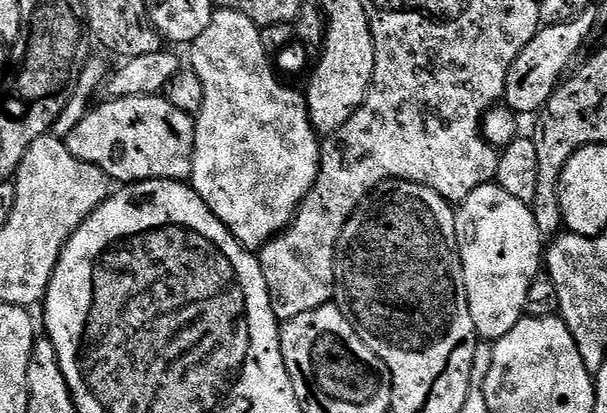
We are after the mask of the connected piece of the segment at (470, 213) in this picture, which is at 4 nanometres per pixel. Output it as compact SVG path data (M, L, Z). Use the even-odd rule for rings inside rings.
M482 184L459 205L456 213L456 248L460 252L460 270L464 274L464 289L470 306L470 318L474 318L476 335L481 341L501 340L518 322L525 319L526 290L530 282L542 270L542 237L534 222L531 207L514 194L506 194L499 184Z

